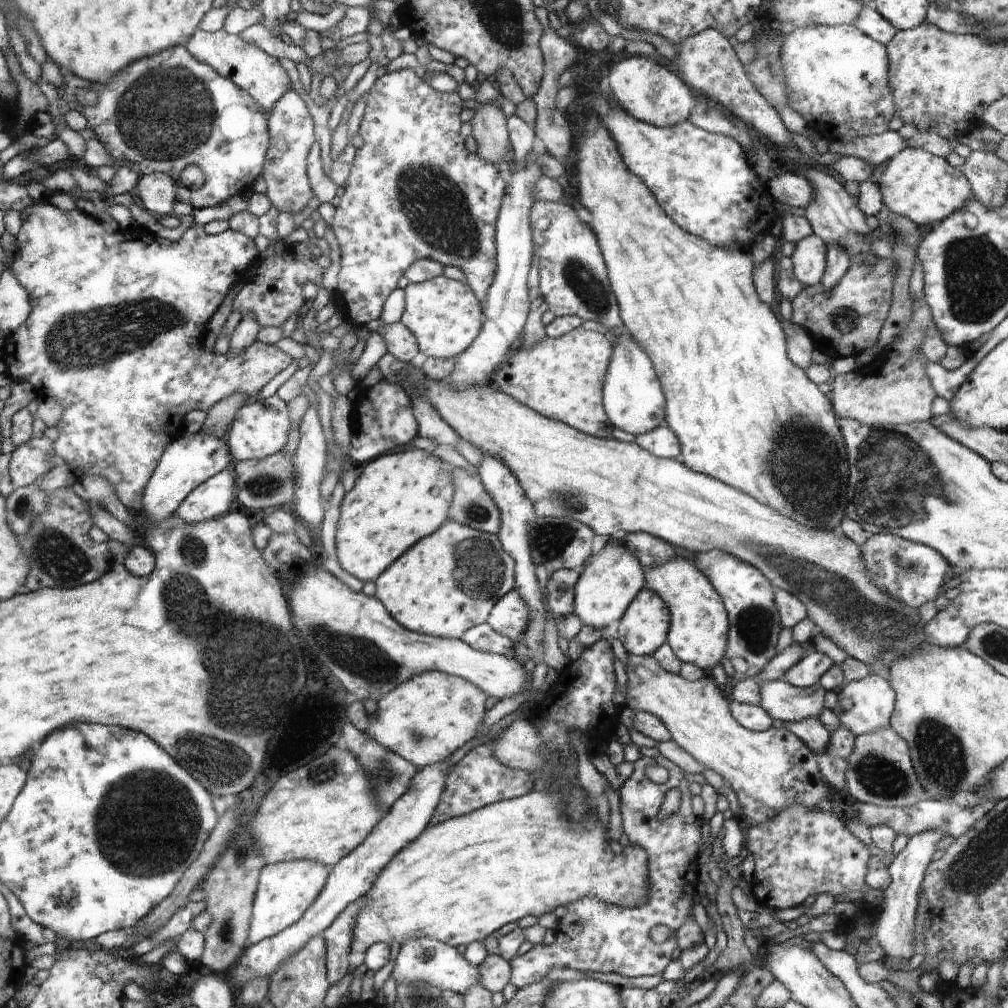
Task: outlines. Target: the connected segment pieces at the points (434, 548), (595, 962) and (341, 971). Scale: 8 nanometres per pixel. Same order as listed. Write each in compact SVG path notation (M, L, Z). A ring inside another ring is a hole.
M446 520L436 533L397 558L375 583L375 597L403 627L425 635L461 639L465 630L486 623L493 606L515 588L515 560L503 549L498 535Z
M654 752L646 753L634 763L632 775L619 788L620 810L623 820L623 832L628 836L632 845L638 845L647 852L647 883L651 886L649 900L638 907L619 907L610 903L599 901L597 898L585 896L576 902L570 903L559 912L560 923L553 935L543 944L534 945L521 956L516 956L510 963L511 983L517 988L524 988L532 983L537 983L546 978L546 974L552 968L575 968L576 970L592 970L592 972L616 972L623 976L654 976L662 974L664 968L672 960L672 954L678 944L676 932L686 922L686 918L692 915L693 900L697 893L697 885L704 872L698 863L700 848L700 827L696 825L698 813L694 811L691 798L696 792L695 788L684 777L683 770ZM659 764L668 770L669 778L664 784L650 781L644 771L646 766ZM679 788L682 792L680 810L672 814L668 820L658 822L656 816L662 806L662 801L668 790ZM653 926L668 926L672 931L671 936L660 944L652 941L650 930Z
M366 896L351 902L335 916L332 924L321 932L326 940L326 968L331 985L336 984L349 972L348 955L354 940L354 927L366 903Z

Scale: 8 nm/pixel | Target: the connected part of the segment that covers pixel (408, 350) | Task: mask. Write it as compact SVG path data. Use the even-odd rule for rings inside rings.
M380 319L369 322L367 328L372 333L378 333L386 341L388 353L399 361L410 363L418 356L419 348L415 334L406 328L402 321L394 324L382 324Z

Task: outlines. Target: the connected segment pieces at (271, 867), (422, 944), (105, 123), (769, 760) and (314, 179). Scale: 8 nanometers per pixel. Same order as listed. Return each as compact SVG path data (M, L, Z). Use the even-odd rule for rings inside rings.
M311 860L288 861L267 864L259 872L257 891L249 924L249 939L252 944L273 937L285 928L301 920L309 906L324 892L330 870L321 862Z
M424 937L423 939L411 938L408 941L404 941L401 944L396 960L394 960L393 971L391 973L395 982L401 982L406 985L417 985L418 981L422 981L423 984L431 984L442 992L450 991L463 995L471 986L478 985L481 982L481 974L478 967L470 964L466 960L465 955L458 953L456 947L428 937Z
M178 44L166 54L154 54L142 62L132 62L130 70L122 70L112 81L93 86L83 78L78 78L70 71L63 72L64 84L58 86L52 96L67 101L71 110L79 110L86 120L86 127L94 130L106 152L114 160L128 160L138 168L139 174L149 175L153 172L169 174L177 182L177 202L184 202L194 209L215 207L231 196L250 191L256 177L264 172L268 161L269 129L268 113L263 111L257 102L241 87L230 79L218 74L209 64L198 62L183 44ZM88 87L98 90L98 104L83 106L76 98L76 91ZM187 166L199 166L206 173L204 186L197 191L180 185L180 173Z
M629 654L627 665L625 666L626 674L628 676L627 684L626 684L626 694L625 694L625 704L624 706L628 706L635 712L638 711L646 711L652 714L655 714L665 725L666 728L670 731L671 740L676 742L678 746L681 746L690 756L693 756L698 762L701 762L707 768L711 768L714 772L718 772L720 776L725 780L730 782L730 786L732 786L734 792L736 792L736 796L738 796L738 800L740 800L740 808L739 810L742 813L742 816L746 816L751 825L760 825L761 822L769 821L774 815L781 813L782 809L785 809L785 806L788 805L808 805L809 807L831 807L834 808L835 803L830 805L829 792L828 787L825 786L827 783L823 776L821 775L821 768L818 762L818 756L814 754L809 749L809 746L806 746L806 743L798 738L792 731L788 729L780 728L777 729L775 727L770 727L765 731L751 731L743 726L740 726L738 722L734 720L734 717L730 714L729 709L729 701L728 695L726 691L720 688L713 680L710 678L702 677L697 681L689 681L680 676L680 673L674 674L669 673L667 670L664 670L662 666L658 664L658 661L650 655L649 657L640 657L638 655Z
M316 140L311 144L307 156L307 175L314 196L320 204L332 202L332 198L341 192L341 189L330 180L325 172L321 159L321 146Z

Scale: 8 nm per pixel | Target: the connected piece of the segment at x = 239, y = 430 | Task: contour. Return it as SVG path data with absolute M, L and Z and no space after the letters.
M276 395L264 400L249 400L238 410L229 428L228 445L236 461L260 460L282 451L290 432L288 408Z

